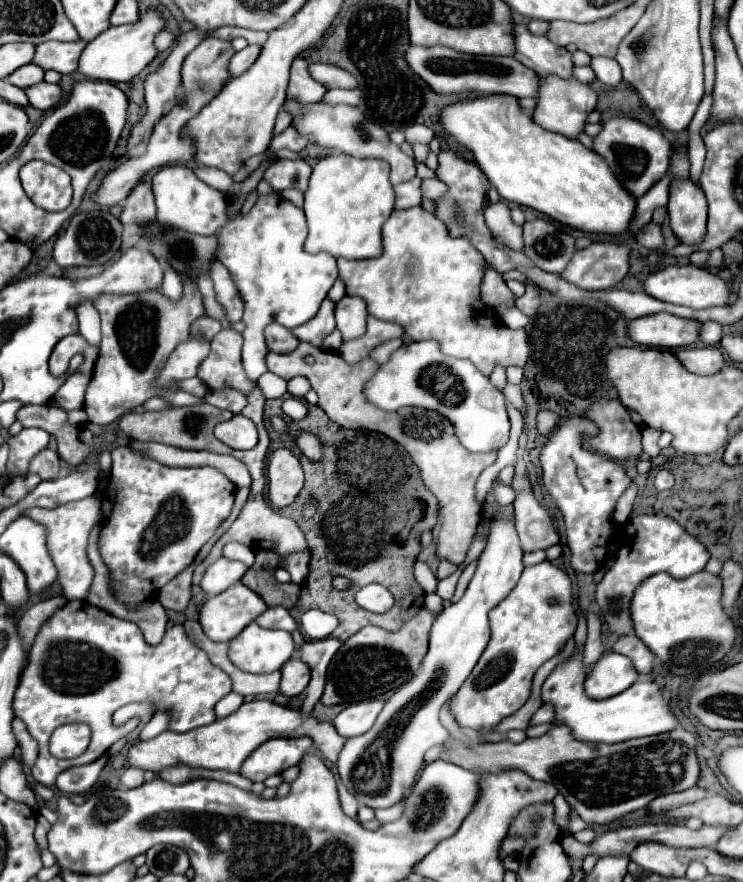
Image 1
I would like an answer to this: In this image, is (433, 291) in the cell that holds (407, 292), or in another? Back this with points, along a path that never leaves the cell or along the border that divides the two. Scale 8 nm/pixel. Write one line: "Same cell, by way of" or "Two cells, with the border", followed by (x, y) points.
Same cell, by way of (420, 294)

